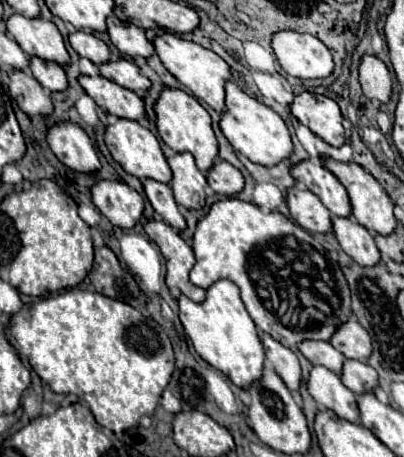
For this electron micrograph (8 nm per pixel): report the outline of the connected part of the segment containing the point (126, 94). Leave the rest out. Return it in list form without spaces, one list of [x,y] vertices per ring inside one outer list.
[[[78,77],[82,89],[96,101],[96,105],[110,115],[124,117],[124,119],[142,119],[144,117],[144,101],[134,91],[102,77]]]

